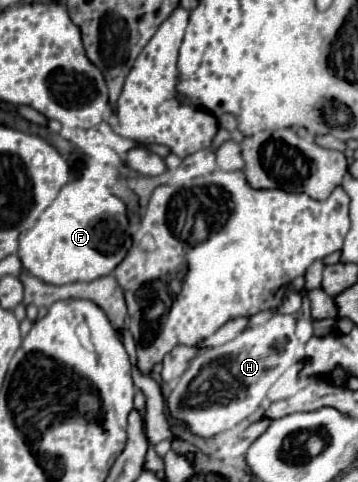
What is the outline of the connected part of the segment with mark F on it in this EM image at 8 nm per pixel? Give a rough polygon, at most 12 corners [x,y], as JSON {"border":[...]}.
{"border":[[70,181],[20,235],[44,283],[110,275],[132,247],[126,205]]}

